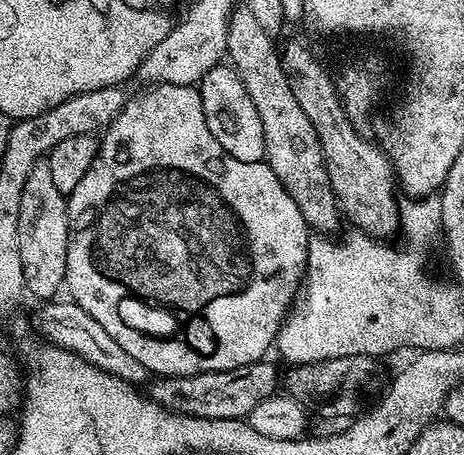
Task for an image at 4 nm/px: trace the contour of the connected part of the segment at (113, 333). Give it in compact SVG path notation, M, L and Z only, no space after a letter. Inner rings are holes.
M157 84L157 85L154 85L154 86L151 86L151 87L148 87L148 88L147 88L147 89L146 89L146 90L147 90L147 91L148 91L148 92L143 92L143 93L141 93L141 94L140 94L140 96L135 96L135 97L133 97L133 96L131 96L131 97L130 97L130 99L128 99L128 100L127 100L127 101L126 101L126 104L125 104L125 105L124 105L124 107L123 107L123 108L122 108L122 109L121 109L121 111L120 111L120 112L119 112L119 113L117 113L117 114L116 114L116 116L115 116L115 119L114 119L114 120L113 120L113 121L111 121L111 123L110 123L110 124L108 124L108 125L107 125L107 126L106 126L106 128L105 128L105 131L104 131L104 132L103 132L103 133L102 133L102 136L101 136L101 139L100 139L100 140L99 140L99 153L98 153L98 154L97 154L97 158L93 158L93 166L89 166L89 170L88 170L88 172L86 172L86 173L85 173L85 178L81 178L81 182L77 182L77 186L76 186L76 187L75 187L75 188L74 188L74 189L73 189L73 190L72 190L72 191L71 191L71 193L70 193L70 194L69 194L69 195L68 195L68 196L67 196L67 217L68 217L68 218L69 218L69 234L68 234L68 235L67 235L67 279L66 279L66 281L65 281L65 288L66 288L66 291L68 291L68 290L69 290L69 291L71 291L71 296L70 296L70 299L71 299L71 300L72 300L72 301L73 301L73 303L75 303L75 304L76 304L76 305L77 305L77 306L81 306L81 310L85 310L85 314L89 314L89 318L97 318L97 322L101 322L101 327L103 327L103 328L104 328L104 329L105 329L105 330L106 330L106 332L107 332L107 333L109 333L109 338L113 338L113 342L117 342L117 346L121 346L121 347L122 347L122 348L123 348L123 349L124 349L124 350L125 350L125 351L126 351L126 352L127 352L127 353L129 353L129 354L130 354L130 355L131 355L131 356L132 356L132 357L133 357L133 358L137 358L137 362L141 362L141 366L145 366L145 367L146 367L146 368L148 368L148 370L149 370L149 371L151 371L151 373L153 373L153 374L154 374L154 375L155 375L155 376L156 376L156 377L159 377L159 378L166 378L166 377L169 377L169 376L196 376L196 375L197 375L197 374L201 374L201 373L202 373L202 372L216 372L216 371L217 371L217 370L233 370L233 369L234 369L234 368L236 368L236 367L237 367L237 366L245 366L245 365L246 365L246 364L252 364L252 363L253 363L253 361L254 361L254 360L261 360L261 359L264 359L264 357L266 357L266 356L267 356L267 355L268 355L268 354L267 354L267 353L266 353L266 352L267 352L267 351L269 351L269 350L270 350L270 351L272 351L272 348L273 348L273 345L274 345L274 342L275 342L275 335L277 335L277 333L279 333L279 328L280 328L280 327L281 327L281 326L282 326L282 325L283 325L283 322L284 322L284 320L286 320L286 319L287 319L287 317L288 317L288 315L289 315L289 313L290 313L290 311L291 311L291 309L292 309L292 307L293 307L293 305L294 305L294 303L295 303L295 301L296 301L296 299L297 299L297 297L298 297L298 296L299 296L299 295L300 295L300 292L301 292L301 285L302 285L302 283L303 283L303 273L304 273L304 271L305 271L305 269L306 269L306 267L307 267L307 241L308 241L308 239L309 239L309 225L307 225L307 223L306 223L306 222L305 222L305 218L304 218L304 217L303 217L303 215L302 215L302 214L301 214L301 210L297 210L297 202L293 202L293 198L292 198L292 197L291 197L291 195L290 195L290 194L288 194L288 192L286 192L286 190L284 190L284 189L283 189L283 184L282 184L282 182L281 182L281 181L279 181L279 179L278 179L278 178L277 178L277 174L273 174L273 170L272 170L272 169L271 169L271 167L269 167L269 165L268 165L268 164L266 164L266 162L264 162L264 161L263 161L263 160L258 160L258 161L257 161L257 162L237 162L237 158L233 158L233 157L232 157L232 156L231 156L231 155L230 155L230 154L228 154L228 152L227 152L227 151L225 151L225 150L224 150L224 148L223 148L223 147L222 147L222 146L221 146L221 142L217 142L217 138L213 138L213 130L209 130L209 122L205 122L205 110L204 110L204 109L203 109L203 107L202 107L202 106L201 106L201 94L200 94L200 93L199 93L199 90L198 90L198 87L195 87L195 86L189 86L189 85L171 85L171 84ZM123 303L127 303L127 304L143 304L143 308L144 308L144 310L145 310L145 311L147 311L147 312L151 312L151 311L153 311L153 310L154 310L154 308L156 308L156 310L157 310L157 311L159 311L159 312L163 312L163 328L164 328L164 330L165 330L165 331L167 331L167 332L171 332L171 336L150 336L150 334L149 334L149 333L147 333L147 332L142 332L142 330L141 330L141 329L139 329L139 328L138 328L138 326L137 326L137 325L135 325L135 324L130 324L130 322L129 322L129 321L127 321L127 320L126 320L126 318L125 318L125 317L123 317Z

